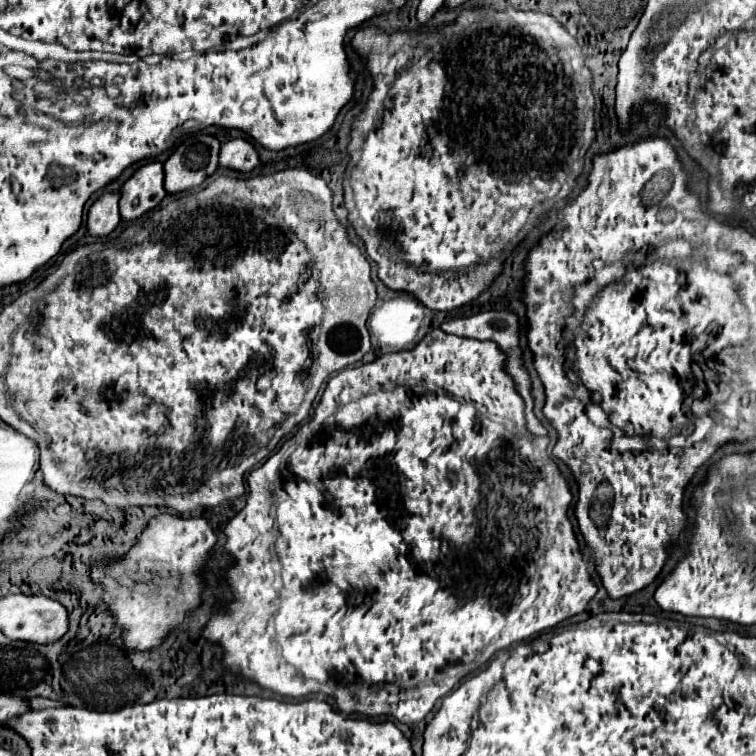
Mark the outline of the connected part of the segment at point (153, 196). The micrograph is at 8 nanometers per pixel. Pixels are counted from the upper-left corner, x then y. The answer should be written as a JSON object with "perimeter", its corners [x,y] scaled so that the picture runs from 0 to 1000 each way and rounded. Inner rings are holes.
{"perimeter":[[[200,213],[181,224],[176,234],[163,245],[157,279],[163,292],[184,290],[189,282],[205,276],[216,261],[216,218],[210,213]]]}

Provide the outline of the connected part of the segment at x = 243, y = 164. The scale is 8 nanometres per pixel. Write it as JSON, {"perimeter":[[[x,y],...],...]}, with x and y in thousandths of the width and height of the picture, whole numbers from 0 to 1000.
{"perimeter":[[[306,184],[292,194],[290,221],[295,221],[295,224],[329,229],[340,221],[340,216],[343,216],[340,200],[335,197],[332,189],[321,187],[321,184]]]}

